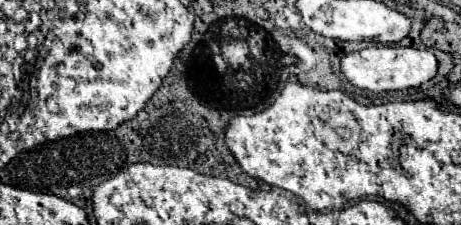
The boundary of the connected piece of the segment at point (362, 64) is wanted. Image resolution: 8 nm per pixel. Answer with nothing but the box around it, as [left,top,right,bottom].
[341,46,437,92]

